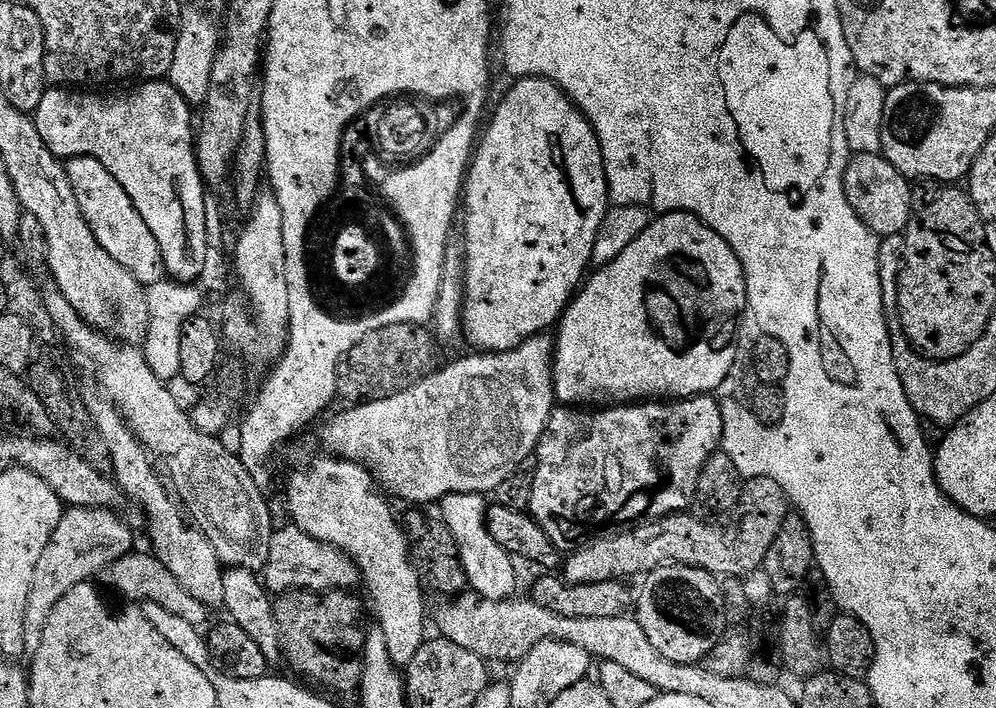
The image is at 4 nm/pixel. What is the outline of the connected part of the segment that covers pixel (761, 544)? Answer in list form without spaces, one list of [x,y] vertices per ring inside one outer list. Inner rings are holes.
[[[757,478],[755,484],[750,486],[750,494],[746,497],[744,516],[738,526],[721,530],[721,528],[706,528],[702,524],[696,524],[695,520],[685,519],[681,514],[675,516],[663,516],[661,520],[650,520],[643,524],[635,525],[619,534],[608,534],[603,538],[597,538],[587,546],[577,548],[574,552],[567,553],[562,564],[562,578],[568,584],[593,584],[594,582],[610,582],[618,580],[627,581],[627,576],[643,577],[663,567],[672,560],[684,561],[684,564],[703,565],[719,572],[745,572],[754,568],[764,556],[765,549],[773,544],[782,530],[783,522],[790,515],[788,496],[770,478]]]

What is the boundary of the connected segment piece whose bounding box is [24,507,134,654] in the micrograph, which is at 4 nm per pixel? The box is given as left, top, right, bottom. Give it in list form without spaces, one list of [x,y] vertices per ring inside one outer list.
[[[69,507],[58,522],[38,566],[34,570],[34,582],[30,586],[30,598],[26,606],[24,619],[24,646],[29,653],[36,653],[42,642],[42,634],[54,606],[74,590],[74,586],[95,581],[101,572],[118,558],[127,556],[133,551],[132,532],[120,516],[107,508],[74,508]]]

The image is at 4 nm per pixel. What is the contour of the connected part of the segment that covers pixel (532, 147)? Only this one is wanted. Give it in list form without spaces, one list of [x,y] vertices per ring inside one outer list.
[[[520,78],[513,84],[516,85],[505,94],[504,101],[497,106],[496,113],[492,116],[492,125],[485,132],[483,129],[482,135],[479,137],[468,167],[468,175],[462,193],[462,224],[464,220],[462,237],[465,248],[462,332],[464,336],[468,335],[469,342],[476,347],[473,349],[479,350],[481,353],[514,350],[518,345],[527,342],[531,336],[547,333],[549,331],[547,328],[551,324],[553,327],[559,321],[560,317],[564,315],[564,309],[568,307],[572,297],[576,295],[589,271],[592,264],[594,242],[598,238],[602,218],[610,207],[608,179],[604,169],[602,150],[590,121],[573,104],[572,99],[552,80]]]

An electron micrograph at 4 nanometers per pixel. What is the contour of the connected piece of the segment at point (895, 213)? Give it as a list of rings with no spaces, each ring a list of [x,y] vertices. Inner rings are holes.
[[[882,154],[853,155],[844,175],[844,189],[850,206],[858,218],[878,234],[899,236],[907,233],[908,224],[913,218],[912,188],[909,177],[902,175]]]

